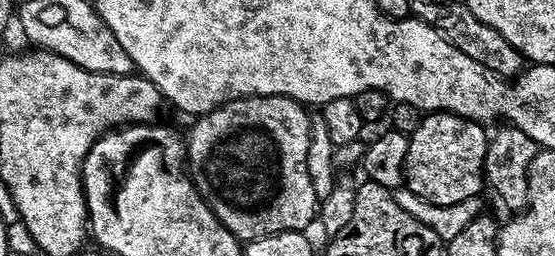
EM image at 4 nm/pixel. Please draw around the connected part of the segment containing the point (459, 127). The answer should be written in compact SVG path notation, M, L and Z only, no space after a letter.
M432 111L408 138L404 175L406 188L435 205L462 203L462 199L480 197L485 188L484 156L489 134L478 121L468 121L453 113Z

